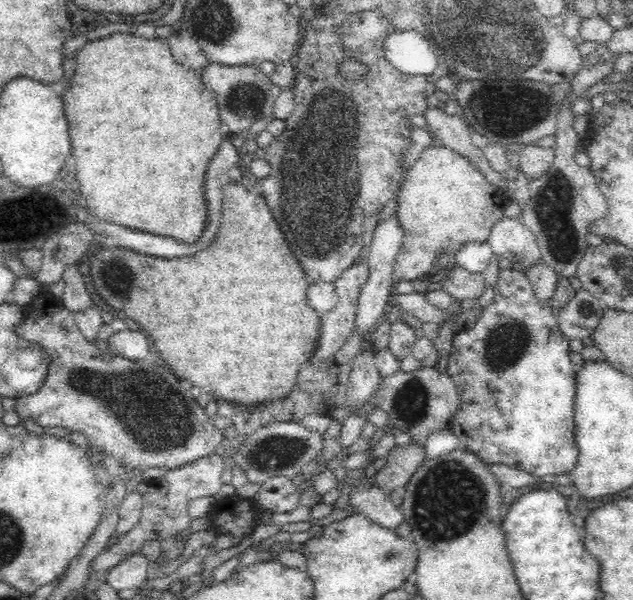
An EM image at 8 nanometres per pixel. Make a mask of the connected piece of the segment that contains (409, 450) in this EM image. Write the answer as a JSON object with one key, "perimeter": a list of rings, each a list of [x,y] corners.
{"perimeter":[[[412,443],[404,447],[397,447],[396,450],[385,456],[388,463],[373,476],[373,480],[388,496],[393,490],[404,489],[410,476],[414,474],[414,470],[423,461],[422,452],[424,451],[423,445],[413,445]]]}

